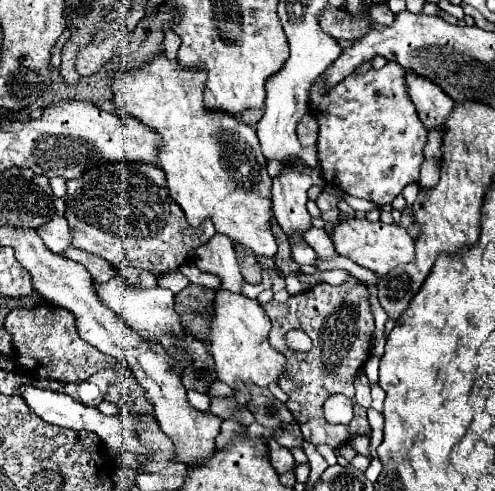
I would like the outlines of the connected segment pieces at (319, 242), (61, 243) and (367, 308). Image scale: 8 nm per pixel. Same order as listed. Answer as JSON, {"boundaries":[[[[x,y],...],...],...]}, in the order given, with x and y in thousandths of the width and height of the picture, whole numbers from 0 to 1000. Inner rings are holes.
{"boundaries":[[[[622,464],[618,473],[610,473],[610,485],[614,493],[634,505],[634,513],[651,525],[671,525],[671,521],[683,521],[679,509],[671,505],[671,485],[659,477],[659,468],[651,464]]],[[[109,436],[105,448],[81,464],[73,464],[73,473],[85,485],[85,493],[93,497],[93,505],[101,505],[113,517],[133,509],[145,489],[145,473],[137,473],[137,452],[121,436]]],[[[703,566],[687,582],[646,574],[610,599],[586,603],[570,619],[541,615],[529,627],[549,652],[545,701],[578,729],[578,745],[562,770],[562,786],[586,807],[578,827],[598,851],[614,896],[630,900],[634,908],[663,904],[671,912],[683,912],[699,904],[711,888],[743,888],[747,868],[739,855],[739,835],[727,823],[715,823],[715,851],[699,868],[663,864],[651,835],[659,811],[671,802],[695,802],[703,811],[715,811],[715,770],[727,745],[735,745],[747,725],[756,640],[739,578],[719,566]],[[586,672],[614,672],[630,688],[630,713],[614,721],[586,713],[574,692]]]]}

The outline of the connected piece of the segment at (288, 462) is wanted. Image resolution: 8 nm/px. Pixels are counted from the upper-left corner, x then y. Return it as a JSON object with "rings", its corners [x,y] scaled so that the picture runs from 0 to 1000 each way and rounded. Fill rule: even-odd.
{"rings":[[[541,896],[541,916],[545,916],[545,941],[562,965],[594,957],[598,941],[594,941],[594,929],[586,925],[582,912],[558,904],[558,896]]]}

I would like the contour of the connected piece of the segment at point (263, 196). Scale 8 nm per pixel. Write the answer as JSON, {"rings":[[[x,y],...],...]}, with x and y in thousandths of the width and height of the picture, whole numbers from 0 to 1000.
{"rings":[[[331,106],[315,110],[303,126],[279,138],[263,138],[251,147],[238,143],[226,159],[226,187],[238,232],[255,240],[275,240],[291,257],[323,273],[323,342],[335,354],[343,399],[372,428],[380,456],[404,460],[416,444],[424,444],[436,473],[457,477],[469,493],[509,505],[513,517],[549,521],[558,513],[558,489],[545,473],[549,363],[537,350],[537,322],[525,305],[517,265],[481,248],[481,240],[461,228],[416,224],[408,204],[408,179],[412,147],[404,138],[376,138],[360,122],[339,122]]]}

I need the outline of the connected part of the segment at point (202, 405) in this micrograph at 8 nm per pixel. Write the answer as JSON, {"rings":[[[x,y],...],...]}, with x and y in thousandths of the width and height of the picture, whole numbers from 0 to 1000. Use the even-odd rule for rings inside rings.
{"rings":[[[380,794],[380,819],[384,819],[396,835],[420,835],[420,831],[424,831],[424,811],[420,811],[416,802],[404,802],[404,798]]]}

